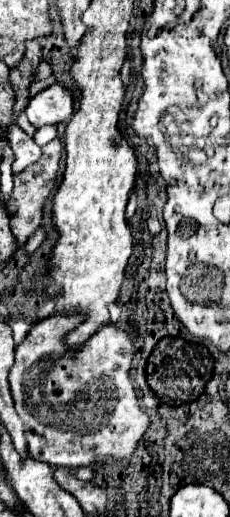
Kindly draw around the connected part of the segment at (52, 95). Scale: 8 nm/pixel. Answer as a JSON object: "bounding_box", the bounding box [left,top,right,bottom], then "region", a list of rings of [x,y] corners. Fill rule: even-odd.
{"bounding_box":[26,84,74,128],"region":[[[52,84],[46,90],[38,92],[26,108],[26,116],[36,128],[46,124],[60,124],[68,120],[72,112],[74,112],[74,94],[64,84]]]}

